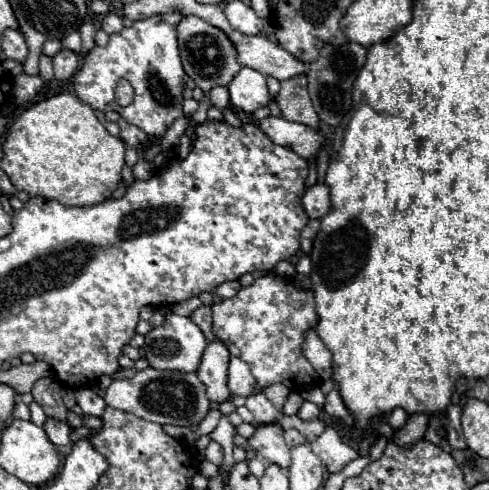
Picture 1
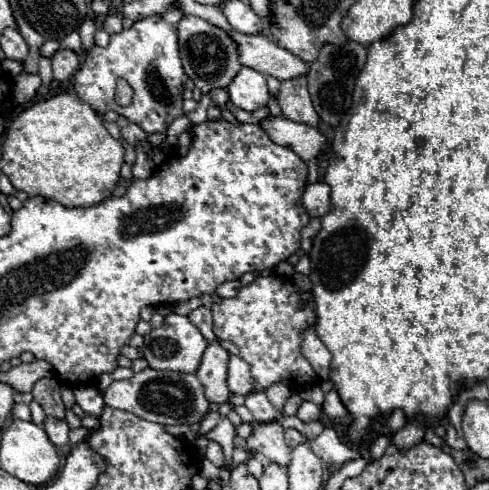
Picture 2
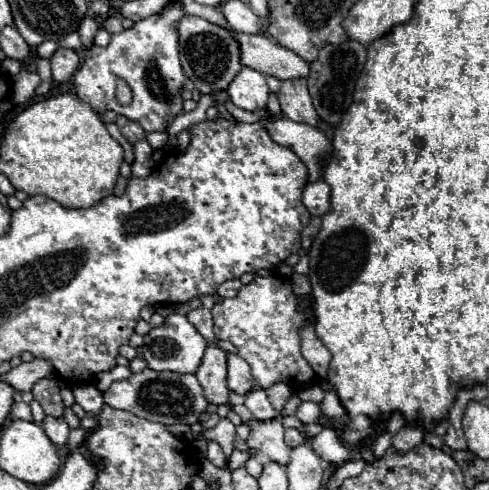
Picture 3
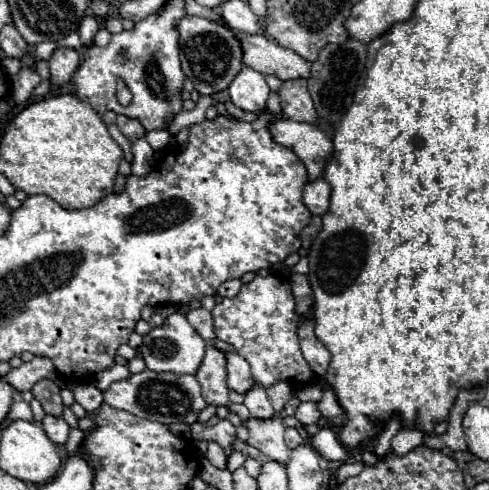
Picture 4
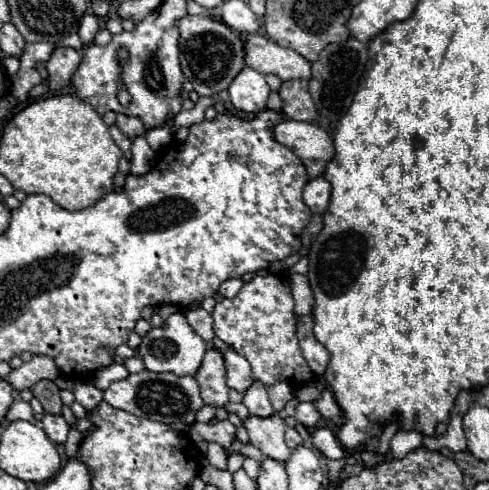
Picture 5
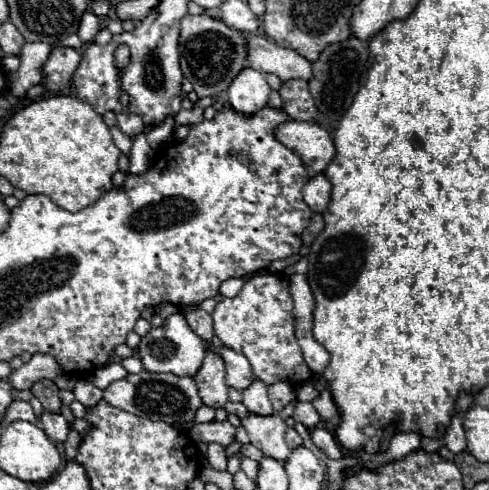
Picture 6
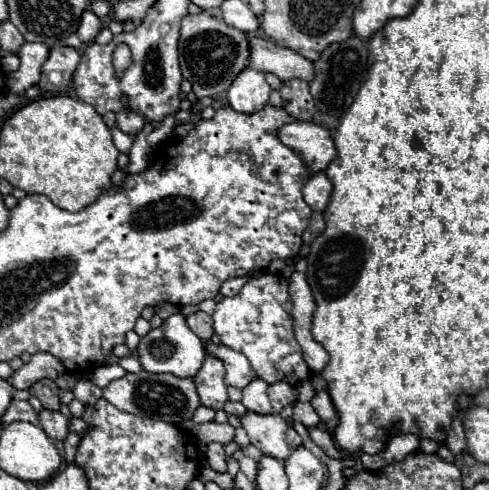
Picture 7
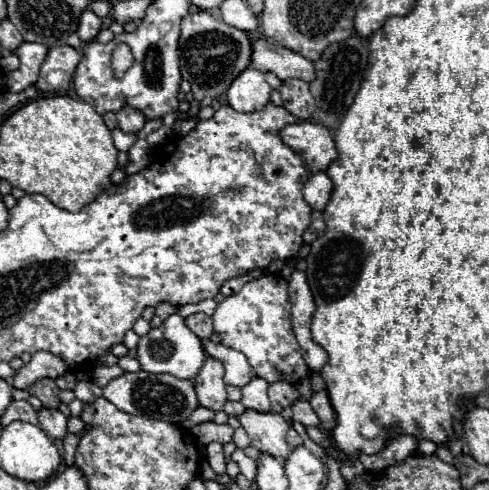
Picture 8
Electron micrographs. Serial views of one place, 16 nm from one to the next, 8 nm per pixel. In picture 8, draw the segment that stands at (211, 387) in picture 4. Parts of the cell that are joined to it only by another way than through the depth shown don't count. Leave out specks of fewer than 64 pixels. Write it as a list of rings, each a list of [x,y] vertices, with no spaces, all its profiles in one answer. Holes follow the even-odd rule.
[[[208,356],[204,366],[200,368],[200,372],[194,378],[196,384],[196,394],[200,400],[200,406],[206,406],[214,412],[222,410],[226,398],[226,384],[224,384],[224,366]]]

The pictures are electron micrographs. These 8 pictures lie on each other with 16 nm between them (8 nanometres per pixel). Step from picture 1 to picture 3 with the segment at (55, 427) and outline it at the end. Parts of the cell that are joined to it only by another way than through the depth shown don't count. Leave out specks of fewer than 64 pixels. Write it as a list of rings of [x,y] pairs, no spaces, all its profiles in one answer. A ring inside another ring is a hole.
[[[46,416],[44,418],[44,424],[42,424],[44,432],[48,434],[48,438],[56,444],[56,446],[66,446],[68,442],[68,424],[62,420],[62,418],[52,418],[52,416]]]

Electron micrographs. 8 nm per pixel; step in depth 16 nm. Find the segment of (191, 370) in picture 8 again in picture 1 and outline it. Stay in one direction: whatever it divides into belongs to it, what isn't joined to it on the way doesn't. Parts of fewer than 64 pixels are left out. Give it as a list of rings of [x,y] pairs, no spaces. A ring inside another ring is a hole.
[[[168,314],[164,324],[158,328],[152,328],[150,334],[146,334],[146,346],[144,356],[148,358],[150,366],[158,370],[180,370],[180,372],[196,372],[202,352],[208,346],[208,340],[204,332],[186,316]]]

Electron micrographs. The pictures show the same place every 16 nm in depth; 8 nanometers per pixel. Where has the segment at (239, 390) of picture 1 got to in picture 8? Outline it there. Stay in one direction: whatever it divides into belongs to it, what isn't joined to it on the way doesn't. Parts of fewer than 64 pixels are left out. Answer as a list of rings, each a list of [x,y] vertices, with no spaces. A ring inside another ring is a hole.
[[[202,340],[202,342],[204,342],[206,354],[216,356],[216,360],[220,360],[224,364],[224,368],[226,368],[224,382],[226,384],[242,388],[252,380],[252,376],[254,376],[252,366],[248,364],[248,360],[242,352],[236,352],[224,344],[214,344],[212,340]]]

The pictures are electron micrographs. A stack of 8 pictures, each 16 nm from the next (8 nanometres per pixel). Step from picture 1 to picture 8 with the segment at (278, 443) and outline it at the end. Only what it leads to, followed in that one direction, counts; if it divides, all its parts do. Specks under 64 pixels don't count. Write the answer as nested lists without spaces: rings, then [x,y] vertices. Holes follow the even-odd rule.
[[[246,410],[240,416],[240,424],[250,436],[252,446],[256,446],[260,452],[284,460],[290,456],[290,448],[286,444],[286,432],[290,424],[280,414],[260,414]]]

